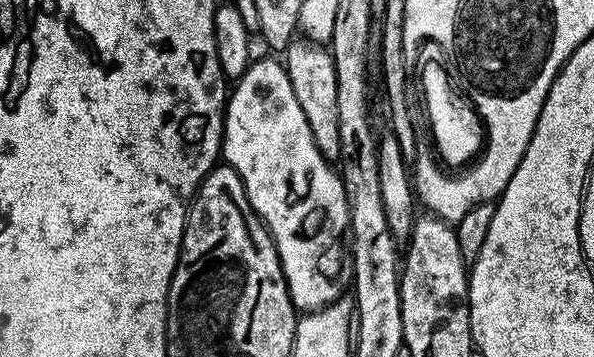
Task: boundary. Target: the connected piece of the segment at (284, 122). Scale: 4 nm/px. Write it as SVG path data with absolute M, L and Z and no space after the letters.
M254 59L236 84L237 89L227 96L221 156L224 163L240 174L253 213L265 223L273 239L294 308L302 313L315 312L342 299L341 291L346 291L351 280L347 271L349 203L340 171L315 146L311 126L295 98L295 90L291 90L289 75L280 59Z

